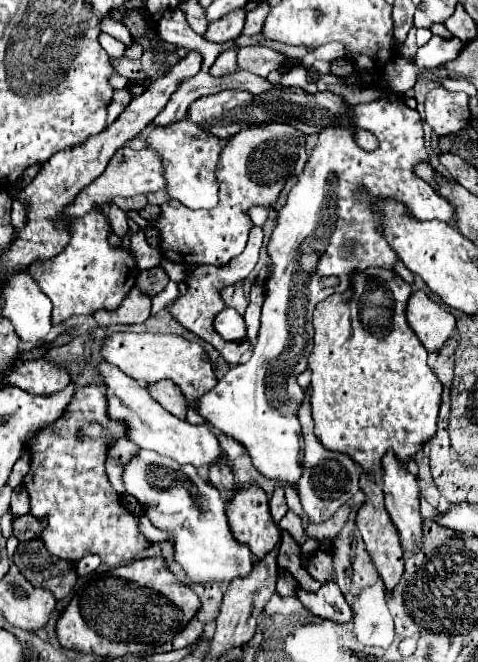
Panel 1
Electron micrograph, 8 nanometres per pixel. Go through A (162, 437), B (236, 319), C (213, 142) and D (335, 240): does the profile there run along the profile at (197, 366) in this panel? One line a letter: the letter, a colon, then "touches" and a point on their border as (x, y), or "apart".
A: touches (125, 372)
B: apart
C: apart
D: touches (198, 400)

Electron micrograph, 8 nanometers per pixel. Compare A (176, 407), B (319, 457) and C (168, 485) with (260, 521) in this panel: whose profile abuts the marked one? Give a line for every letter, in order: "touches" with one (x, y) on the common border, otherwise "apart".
A: apart
B: apart
C: touches (232, 532)

